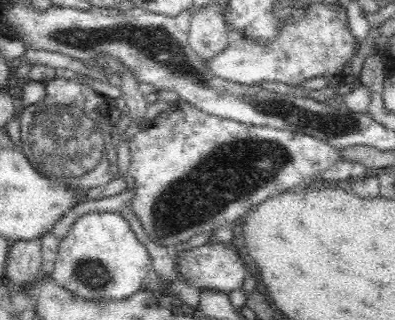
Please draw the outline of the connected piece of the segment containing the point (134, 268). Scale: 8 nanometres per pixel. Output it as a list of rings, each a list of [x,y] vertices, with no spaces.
[[[95,211],[77,218],[58,243],[51,272],[57,285],[85,299],[125,299],[145,287],[144,279],[153,269],[151,256],[139,241],[123,214]]]

